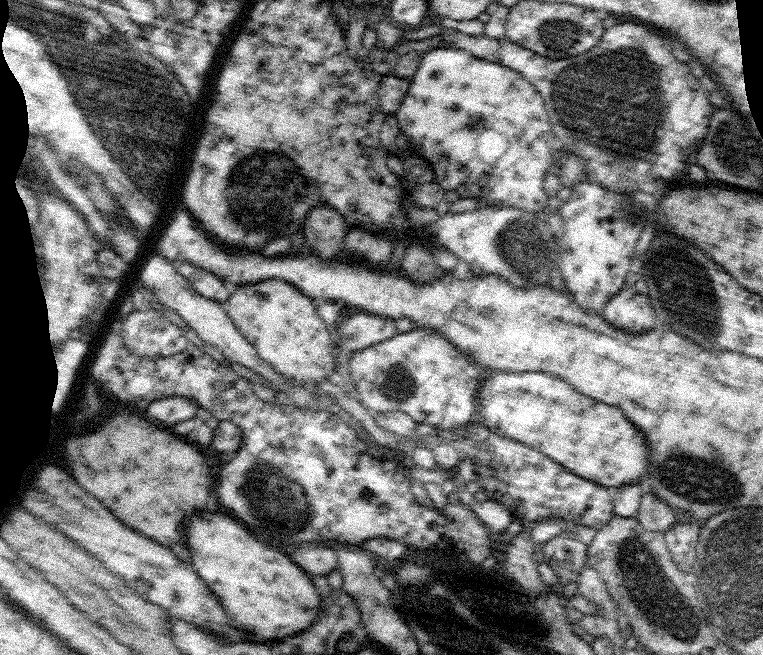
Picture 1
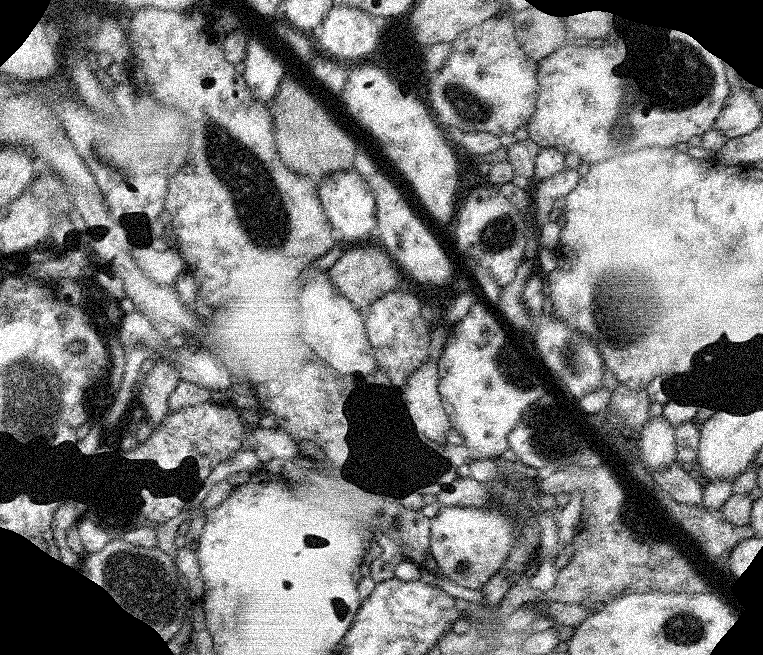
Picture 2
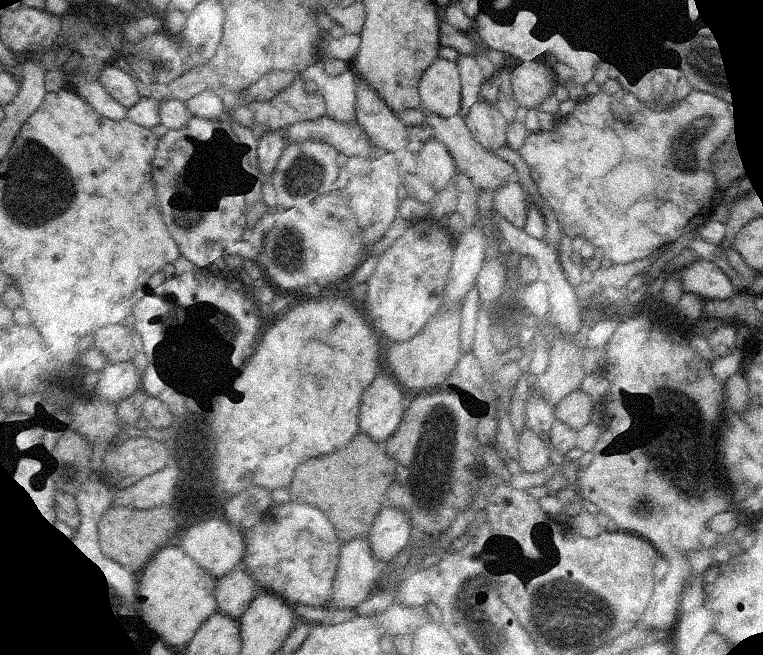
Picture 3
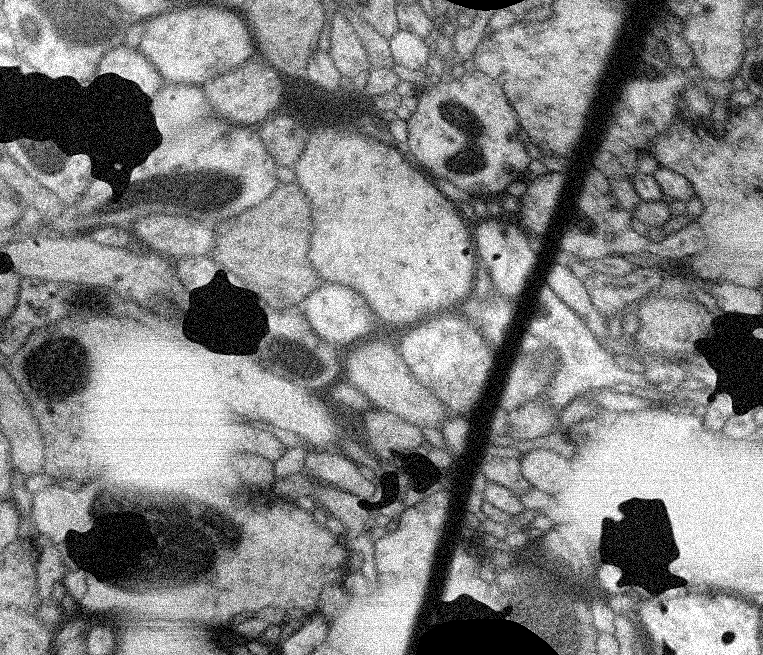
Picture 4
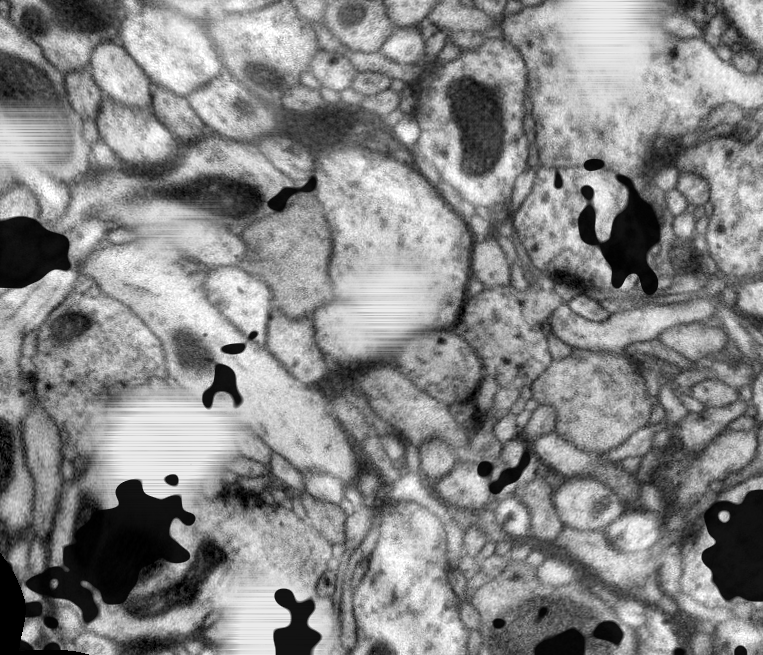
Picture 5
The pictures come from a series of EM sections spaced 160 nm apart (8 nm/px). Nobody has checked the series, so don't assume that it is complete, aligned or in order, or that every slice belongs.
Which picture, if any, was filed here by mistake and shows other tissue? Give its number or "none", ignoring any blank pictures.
1

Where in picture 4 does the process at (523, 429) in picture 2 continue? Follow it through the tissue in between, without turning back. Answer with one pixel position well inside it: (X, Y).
(586, 365)

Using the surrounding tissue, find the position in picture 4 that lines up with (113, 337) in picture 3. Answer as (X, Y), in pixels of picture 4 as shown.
(457, 66)

